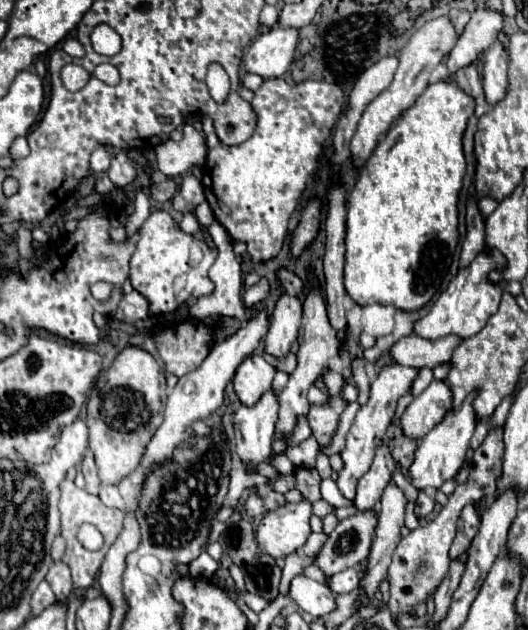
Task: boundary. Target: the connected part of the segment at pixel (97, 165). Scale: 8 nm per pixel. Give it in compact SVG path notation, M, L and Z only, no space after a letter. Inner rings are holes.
M100 146L100 148L96 148L94 152L92 152L92 158L90 158L90 168L92 168L92 172L96 172L96 174L102 174L102 172L106 172L108 170L108 166L110 166L110 150L106 148L106 146Z

